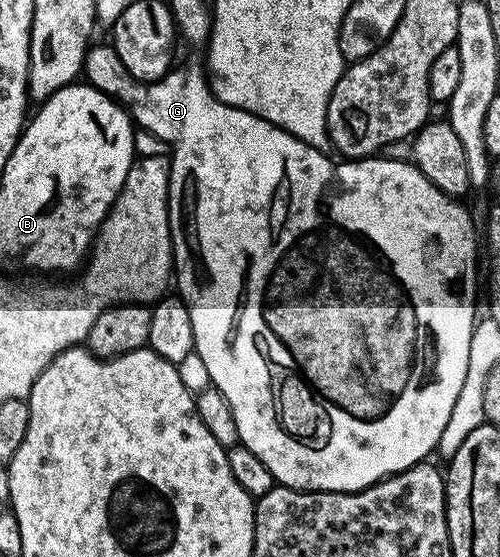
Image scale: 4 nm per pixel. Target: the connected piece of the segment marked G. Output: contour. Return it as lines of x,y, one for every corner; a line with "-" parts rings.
111,44
105,46
90,45
85,54
85,65
83,67
83,78
90,86
97,90
102,90
109,98
115,98
126,110
129,111
130,118
140,129
147,134
153,134
159,140
163,140
169,145
171,151
171,161
169,163
169,227
173,237
173,265
175,267
175,286
178,286
180,297
184,298
191,312
191,328
193,329
193,348
196,357
201,357
201,362
205,365
205,370
209,373
212,389
223,392
227,404
231,404
231,416
235,416
235,428
239,428
241,437
240,445
245,446
267,468
273,473
274,483
290,486
292,490
334,490
340,494
350,494
356,490
366,490
383,478
391,474
402,474
407,468
417,465
418,462
426,461
437,448
439,436
443,436
443,428
447,428
447,419
451,417
451,408
455,408
455,400
459,397
459,388
463,388
463,379
467,376
467,352
471,352
471,336
475,325
473,318
473,305
477,302
477,242
479,246
479,230
473,227
473,218
469,215
469,210
464,206
464,201
450,198
427,176
418,166
413,165
412,161
405,160
400,162
397,158
385,158
386,156
370,156
356,160
336,160
332,162
328,153
317,150
313,146
308,146
303,140
291,136
283,128
255,116
251,112
243,112
231,104
223,104
213,94
213,87
209,85
207,70
204,65
197,62
185,62
174,65
169,73
164,74
157,82
140,82
138,78
132,78
123,68
123,60
115,52

